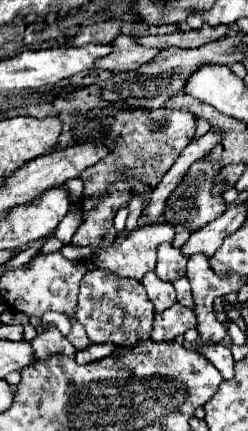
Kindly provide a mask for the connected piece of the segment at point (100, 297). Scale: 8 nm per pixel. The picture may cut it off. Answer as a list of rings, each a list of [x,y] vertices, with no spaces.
[[[94,268],[80,282],[76,320],[86,328],[90,342],[96,344],[114,342],[118,346],[134,346],[134,342],[150,338],[154,322],[154,306],[138,280],[120,278],[110,270]]]

